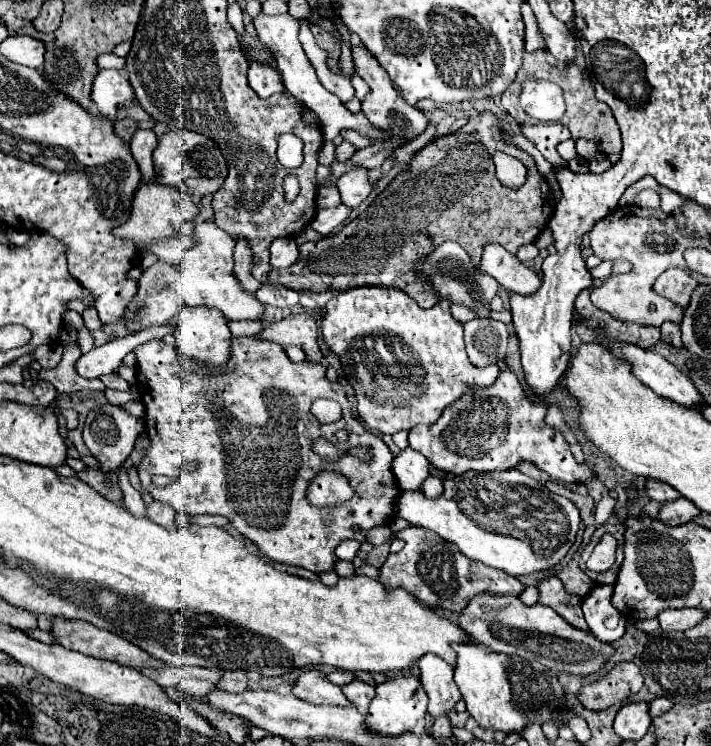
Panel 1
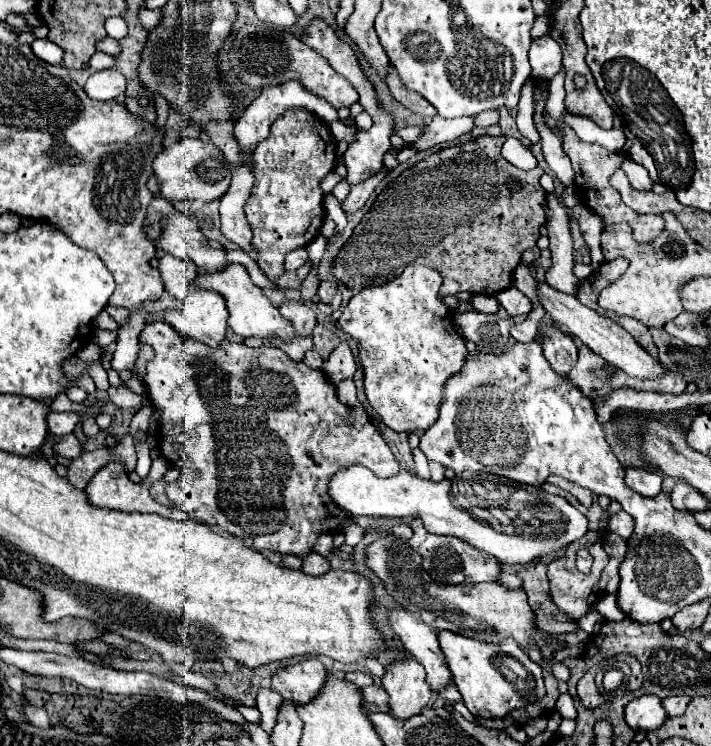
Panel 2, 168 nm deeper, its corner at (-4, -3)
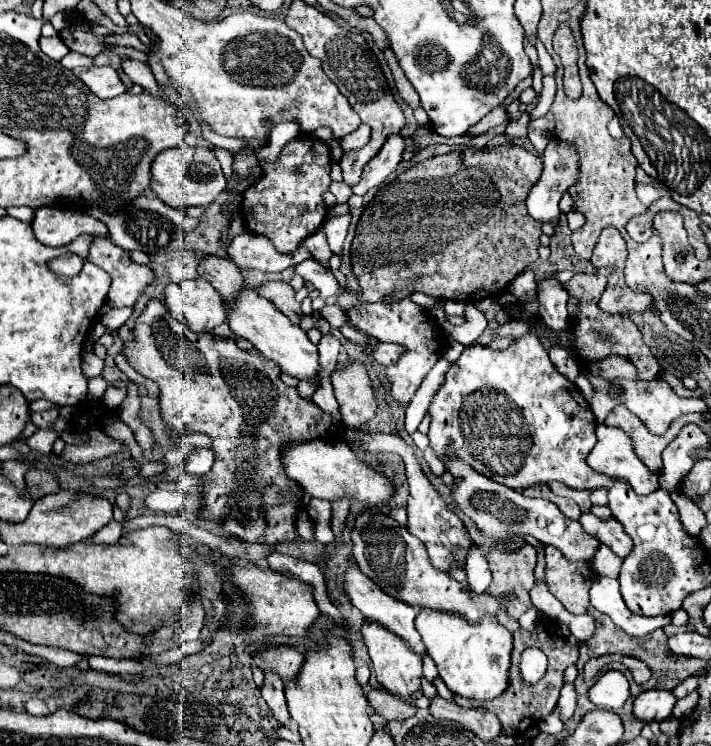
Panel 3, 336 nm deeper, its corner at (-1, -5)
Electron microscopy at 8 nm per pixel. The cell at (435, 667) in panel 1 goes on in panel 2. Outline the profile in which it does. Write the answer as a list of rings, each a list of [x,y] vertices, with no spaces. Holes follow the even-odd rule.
[[[390,609],[388,621],[394,635],[424,665],[426,679],[432,691],[444,689],[448,683],[452,683],[452,677],[448,675],[448,665],[444,663],[444,653],[436,643],[436,633],[432,627],[424,625],[406,609]]]

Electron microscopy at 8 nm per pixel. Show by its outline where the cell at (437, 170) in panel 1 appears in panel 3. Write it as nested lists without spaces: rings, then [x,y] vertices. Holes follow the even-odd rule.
[[[509,143],[437,155],[399,173],[389,185],[375,193],[357,223],[351,245],[351,267],[359,281],[361,297],[367,303],[375,303],[385,297],[405,297],[413,291],[421,291],[439,299],[477,303],[505,293],[509,283],[539,259],[541,223],[529,217],[525,199],[535,181],[539,181],[541,169],[541,157]],[[413,275],[427,279],[427,285],[411,285],[407,279]]]

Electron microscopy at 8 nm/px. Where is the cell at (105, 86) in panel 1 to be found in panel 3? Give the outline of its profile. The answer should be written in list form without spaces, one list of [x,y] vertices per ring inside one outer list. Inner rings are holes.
[[[111,65],[103,67],[89,67],[85,73],[79,75],[79,79],[99,97],[99,99],[111,99],[121,93],[125,93],[125,85],[119,77],[119,73]]]

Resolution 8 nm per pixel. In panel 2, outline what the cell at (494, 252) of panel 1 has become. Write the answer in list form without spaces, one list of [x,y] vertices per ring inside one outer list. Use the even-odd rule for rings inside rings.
[[[538,283],[538,297],[540,303],[544,305],[546,313],[550,315],[552,323],[562,329],[564,333],[570,333],[574,337],[578,337],[584,345],[588,345],[596,355],[604,357],[608,363],[612,363],[614,367],[626,371],[630,377],[638,377],[638,379],[654,379],[660,377],[664,373],[664,367],[654,361],[652,357],[648,357],[648,353],[632,339],[632,335],[628,335],[628,331],[624,331],[618,323],[614,323],[612,319],[584,307],[574,295],[558,295],[556,291],[552,291],[546,283]]]

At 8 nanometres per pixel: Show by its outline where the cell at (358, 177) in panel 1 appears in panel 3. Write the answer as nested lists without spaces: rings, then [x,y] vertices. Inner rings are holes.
[[[293,1],[289,7],[289,17],[285,17],[285,23],[297,31],[303,37],[305,49],[323,61],[323,69],[327,77],[339,87],[339,91],[349,99],[349,105],[353,111],[361,117],[363,123],[371,127],[371,139],[365,147],[355,149],[355,151],[345,151],[341,159],[341,169],[343,169],[343,181],[347,185],[357,185],[361,179],[363,167],[377,155],[377,149],[387,141],[389,133],[397,133],[397,129],[403,129],[405,117],[401,107],[397,105],[395,97],[389,91],[389,85],[379,69],[379,63],[371,49],[367,47],[365,39],[359,33],[347,31],[339,27],[329,15],[321,13],[317,7],[311,7],[303,1]]]

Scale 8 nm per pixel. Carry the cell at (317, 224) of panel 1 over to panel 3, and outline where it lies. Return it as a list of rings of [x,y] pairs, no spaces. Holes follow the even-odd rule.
[[[391,135],[385,145],[381,147],[381,151],[373,157],[373,161],[369,161],[369,165],[365,165],[361,181],[353,187],[355,195],[365,195],[371,187],[377,187],[383,183],[383,179],[397,169],[399,161],[401,161],[401,153],[405,151],[405,141],[403,137]]]

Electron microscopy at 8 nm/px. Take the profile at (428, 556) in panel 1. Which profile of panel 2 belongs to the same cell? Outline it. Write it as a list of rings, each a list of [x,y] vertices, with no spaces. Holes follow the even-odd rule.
[[[418,517],[412,519],[410,527],[414,529],[414,537],[410,539],[410,543],[422,555],[424,569],[438,583],[480,583],[480,581],[496,581],[496,575],[500,573],[500,567],[498,567],[498,563],[496,563],[496,559],[492,555],[486,555],[484,551],[478,551],[476,547],[472,547],[470,543],[466,543],[464,539],[428,533]]]

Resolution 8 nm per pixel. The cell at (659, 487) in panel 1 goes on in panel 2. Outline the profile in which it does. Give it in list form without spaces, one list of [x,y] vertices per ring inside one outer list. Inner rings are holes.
[[[626,467],[624,473],[626,473],[626,477],[624,477],[626,485],[644,497],[652,497],[662,491],[662,477],[656,471]]]

